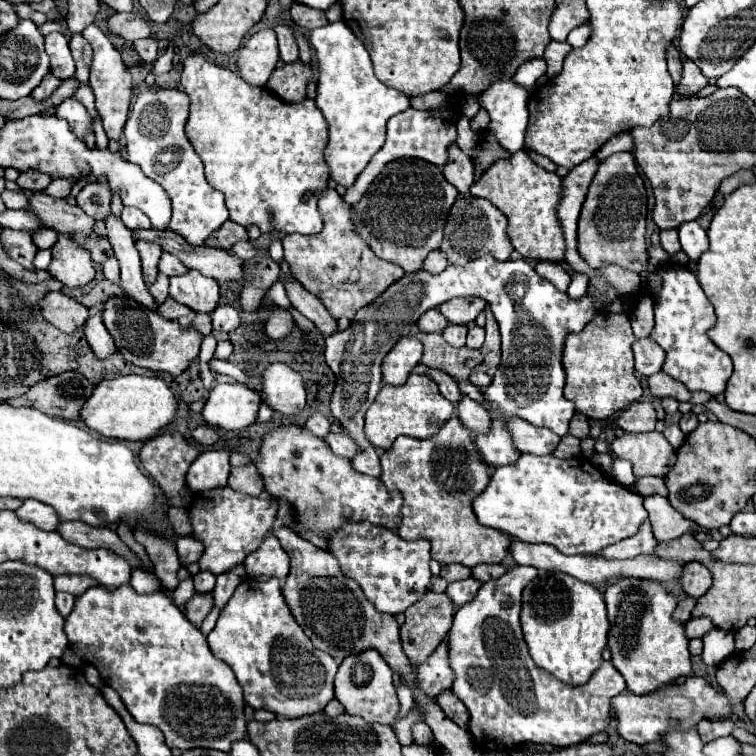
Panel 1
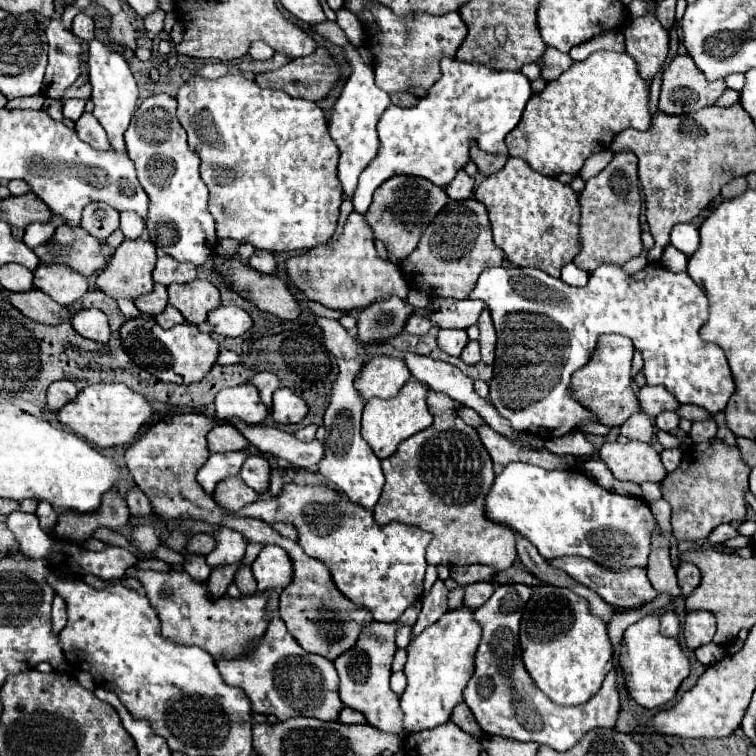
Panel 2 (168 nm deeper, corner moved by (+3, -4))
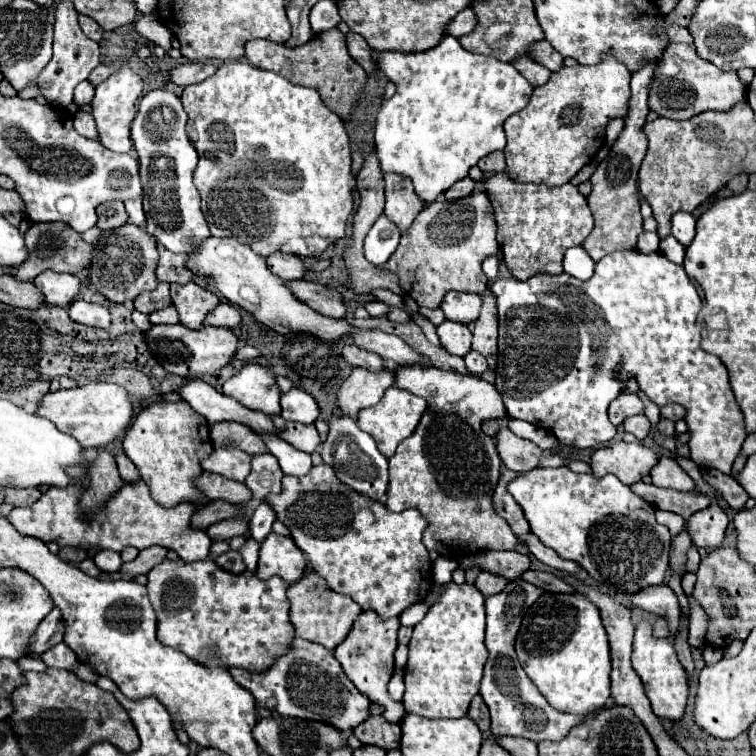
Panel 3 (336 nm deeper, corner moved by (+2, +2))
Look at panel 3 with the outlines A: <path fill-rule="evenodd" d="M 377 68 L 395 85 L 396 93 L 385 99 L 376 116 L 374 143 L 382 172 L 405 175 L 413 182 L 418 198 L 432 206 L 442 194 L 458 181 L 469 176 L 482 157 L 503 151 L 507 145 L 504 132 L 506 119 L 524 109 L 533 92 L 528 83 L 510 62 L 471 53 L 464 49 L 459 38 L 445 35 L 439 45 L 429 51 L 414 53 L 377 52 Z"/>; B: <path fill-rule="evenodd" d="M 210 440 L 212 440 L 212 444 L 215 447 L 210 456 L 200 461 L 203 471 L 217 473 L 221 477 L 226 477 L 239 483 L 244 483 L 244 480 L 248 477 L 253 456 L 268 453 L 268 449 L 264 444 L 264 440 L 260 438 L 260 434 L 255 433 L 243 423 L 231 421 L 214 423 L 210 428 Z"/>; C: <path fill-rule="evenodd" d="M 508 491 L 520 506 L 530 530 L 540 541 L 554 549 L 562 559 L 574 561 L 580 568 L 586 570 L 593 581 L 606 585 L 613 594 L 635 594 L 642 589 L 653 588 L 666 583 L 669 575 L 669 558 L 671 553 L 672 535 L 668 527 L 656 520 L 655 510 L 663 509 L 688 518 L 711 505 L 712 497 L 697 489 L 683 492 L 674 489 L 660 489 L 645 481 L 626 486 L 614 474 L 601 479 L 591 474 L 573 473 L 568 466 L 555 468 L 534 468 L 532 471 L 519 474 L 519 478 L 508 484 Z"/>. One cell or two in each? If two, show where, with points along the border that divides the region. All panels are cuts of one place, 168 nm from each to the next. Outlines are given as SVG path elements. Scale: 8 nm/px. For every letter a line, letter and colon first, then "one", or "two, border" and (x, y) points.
A: one
B: two, border (215, 447), (232, 445), (253, 455)
C: two, border (631, 486), (639, 496), (655, 509)

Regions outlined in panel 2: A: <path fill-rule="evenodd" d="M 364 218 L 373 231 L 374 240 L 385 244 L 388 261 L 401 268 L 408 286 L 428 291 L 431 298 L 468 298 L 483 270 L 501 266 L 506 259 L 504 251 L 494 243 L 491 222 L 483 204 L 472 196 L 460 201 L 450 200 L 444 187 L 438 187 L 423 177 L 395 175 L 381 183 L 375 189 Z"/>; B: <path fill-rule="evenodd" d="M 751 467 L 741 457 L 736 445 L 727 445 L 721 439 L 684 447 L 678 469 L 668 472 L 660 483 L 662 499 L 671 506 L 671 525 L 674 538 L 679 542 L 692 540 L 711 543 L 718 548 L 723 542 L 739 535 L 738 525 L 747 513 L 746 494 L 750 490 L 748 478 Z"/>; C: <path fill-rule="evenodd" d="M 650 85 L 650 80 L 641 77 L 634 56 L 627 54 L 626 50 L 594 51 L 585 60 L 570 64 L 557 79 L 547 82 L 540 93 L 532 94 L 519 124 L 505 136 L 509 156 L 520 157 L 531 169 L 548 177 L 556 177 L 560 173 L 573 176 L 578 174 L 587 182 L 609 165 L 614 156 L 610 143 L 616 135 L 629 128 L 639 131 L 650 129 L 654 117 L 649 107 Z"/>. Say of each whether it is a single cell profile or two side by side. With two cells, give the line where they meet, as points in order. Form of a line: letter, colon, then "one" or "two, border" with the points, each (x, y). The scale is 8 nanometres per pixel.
A: two, border (449, 199), (424, 229), (417, 246), (398, 264)
B: two, border (737, 525), (735, 523), (724, 523), (717, 526), (708, 535), (706, 541)
C: two, border (609, 148), (591, 154), (584, 161), (578, 173)

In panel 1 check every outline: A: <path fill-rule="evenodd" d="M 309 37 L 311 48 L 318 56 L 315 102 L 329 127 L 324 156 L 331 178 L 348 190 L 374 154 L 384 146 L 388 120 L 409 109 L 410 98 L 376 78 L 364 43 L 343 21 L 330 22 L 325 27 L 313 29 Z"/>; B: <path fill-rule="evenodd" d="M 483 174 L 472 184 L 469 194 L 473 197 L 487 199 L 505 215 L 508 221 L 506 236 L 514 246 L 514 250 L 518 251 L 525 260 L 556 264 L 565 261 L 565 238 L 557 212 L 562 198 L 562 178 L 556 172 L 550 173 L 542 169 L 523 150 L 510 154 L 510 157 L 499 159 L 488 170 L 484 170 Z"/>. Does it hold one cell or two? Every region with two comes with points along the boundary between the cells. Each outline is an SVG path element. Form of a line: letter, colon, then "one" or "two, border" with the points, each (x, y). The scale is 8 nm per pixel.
A: one
B: one

